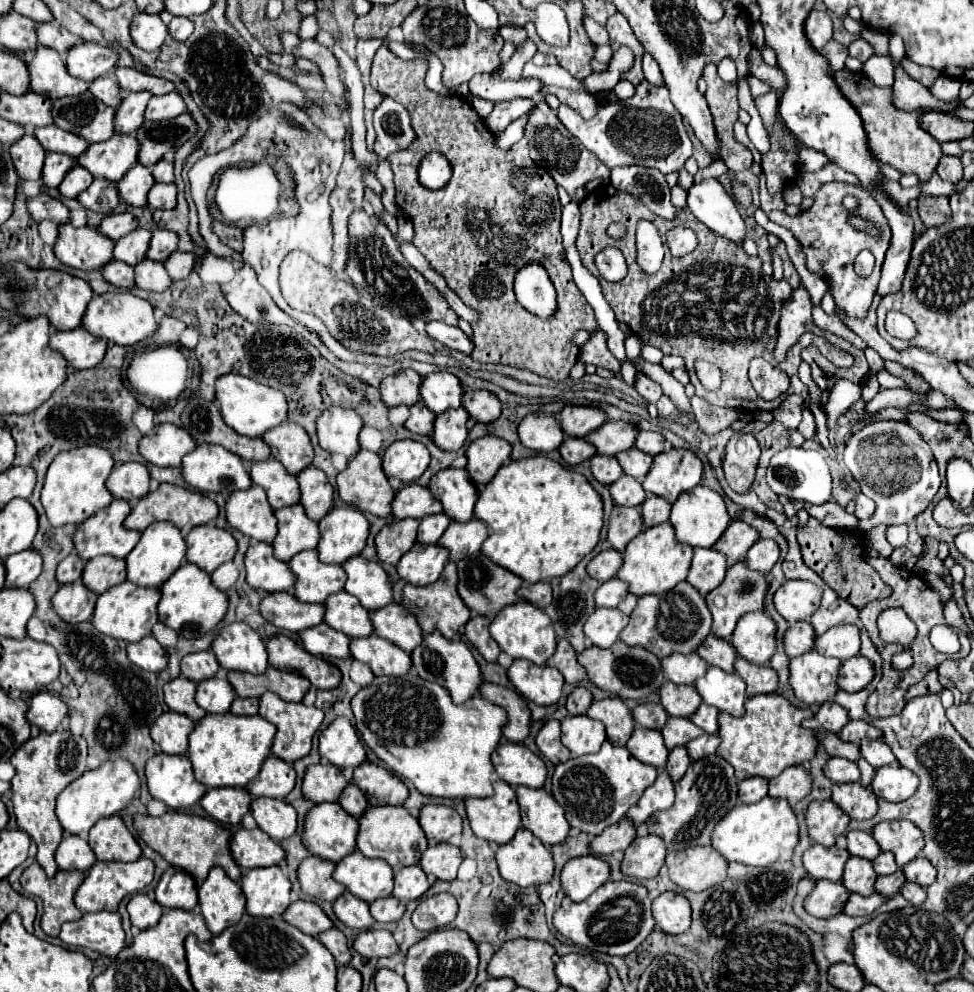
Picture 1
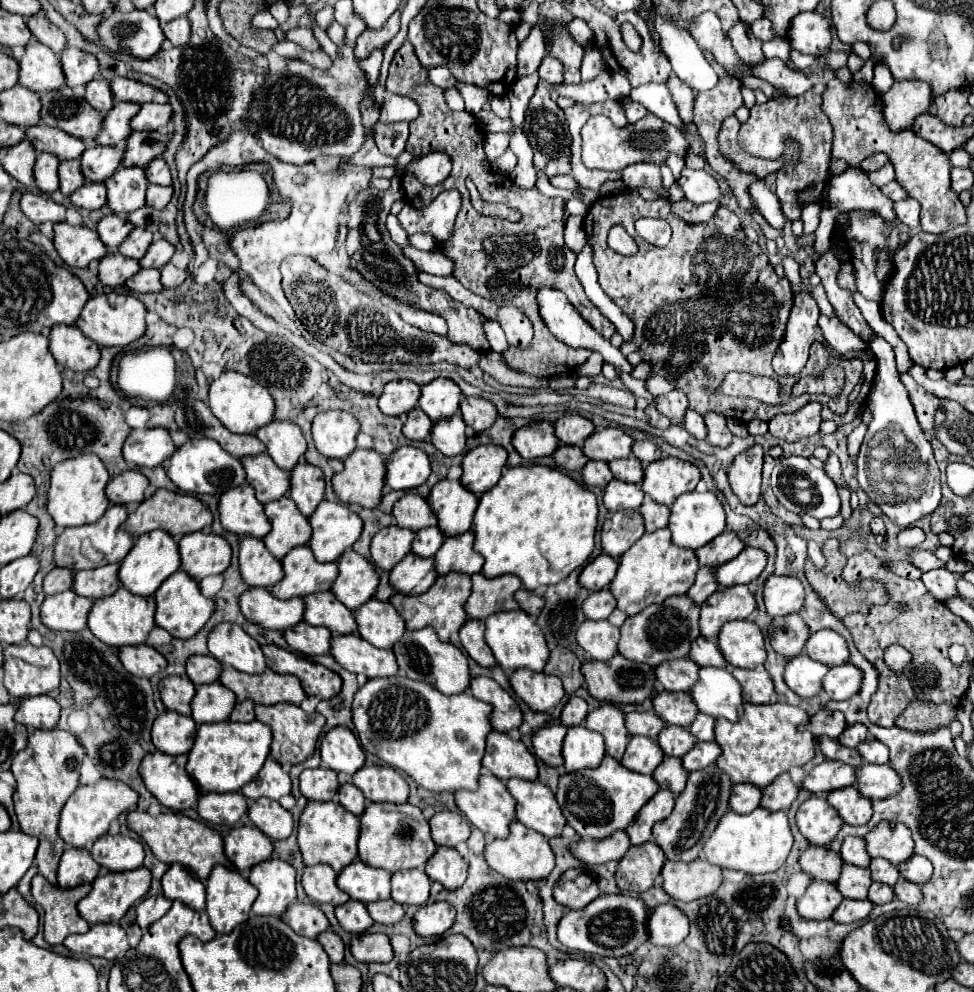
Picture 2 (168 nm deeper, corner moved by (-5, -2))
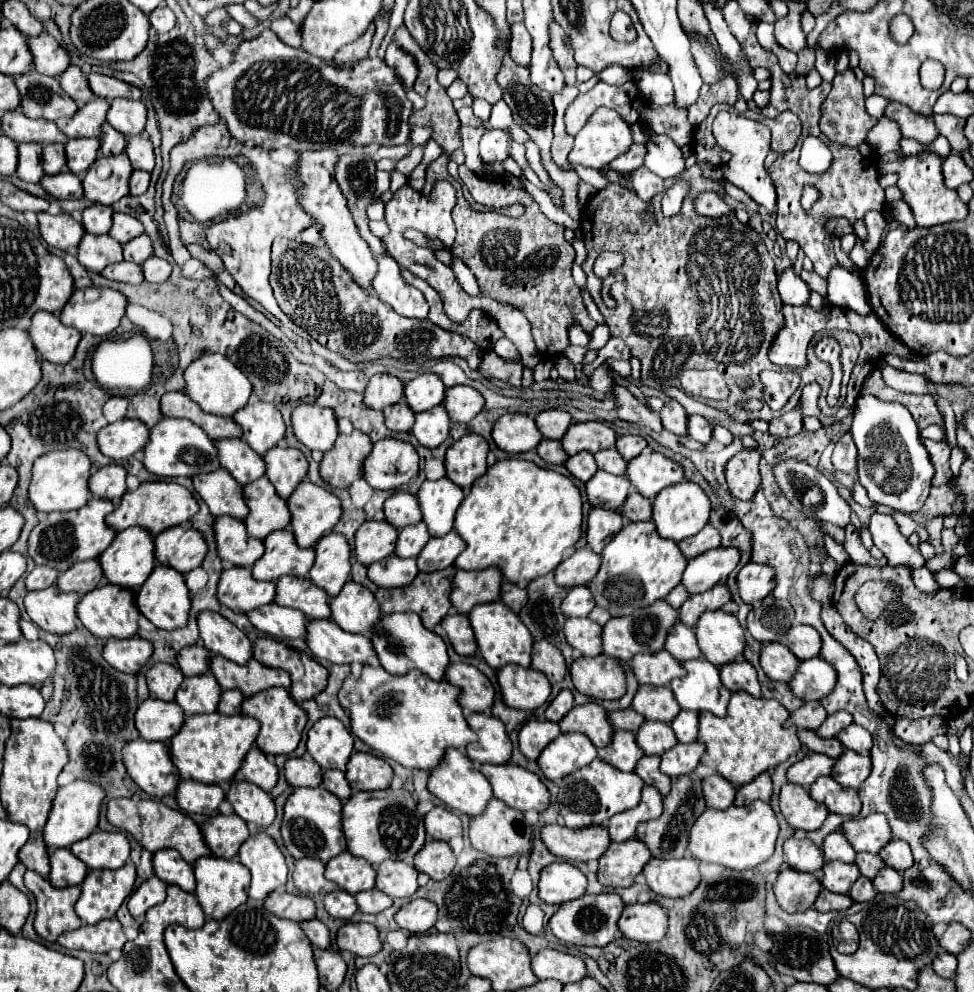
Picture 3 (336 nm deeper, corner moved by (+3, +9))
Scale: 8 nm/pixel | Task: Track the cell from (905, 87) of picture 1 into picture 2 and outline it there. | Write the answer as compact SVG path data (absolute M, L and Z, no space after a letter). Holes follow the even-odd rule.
M904 80L894 84L884 96L884 118L892 130L912 126L916 116L932 110L932 90L920 80Z

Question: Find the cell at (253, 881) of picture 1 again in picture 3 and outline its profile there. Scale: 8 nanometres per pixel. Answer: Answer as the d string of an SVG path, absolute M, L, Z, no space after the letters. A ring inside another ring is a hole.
M262 831L250 835L242 843L238 851L238 859L252 873L252 883L248 891L250 899L262 901L276 887L286 883L288 867L286 867L282 851L278 849L276 841L270 835Z

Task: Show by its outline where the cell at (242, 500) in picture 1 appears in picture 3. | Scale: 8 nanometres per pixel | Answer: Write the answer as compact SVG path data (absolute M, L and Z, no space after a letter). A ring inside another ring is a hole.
M216 469L212 473L198 473L198 477L192 477L192 483L214 517L232 515L244 519L248 515L242 487L228 471Z

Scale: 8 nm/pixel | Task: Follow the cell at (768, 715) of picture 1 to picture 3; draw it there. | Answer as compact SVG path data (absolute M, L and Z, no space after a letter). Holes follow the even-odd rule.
M744 691L732 693L728 713L724 717L716 717L712 713L700 713L696 741L706 745L702 763L710 765L734 787L746 785L756 775L776 767L790 755L798 753L800 741L796 737L796 727L784 729L788 717L790 717L788 711L774 699L756 699Z

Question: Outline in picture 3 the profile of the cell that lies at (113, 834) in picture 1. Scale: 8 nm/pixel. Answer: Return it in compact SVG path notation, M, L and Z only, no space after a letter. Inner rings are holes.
M94 831L92 835L88 835L86 839L82 841L76 841L70 851L86 863L88 869L120 869L128 857L130 857L130 845L128 845L128 839L124 833L118 833L118 831Z

